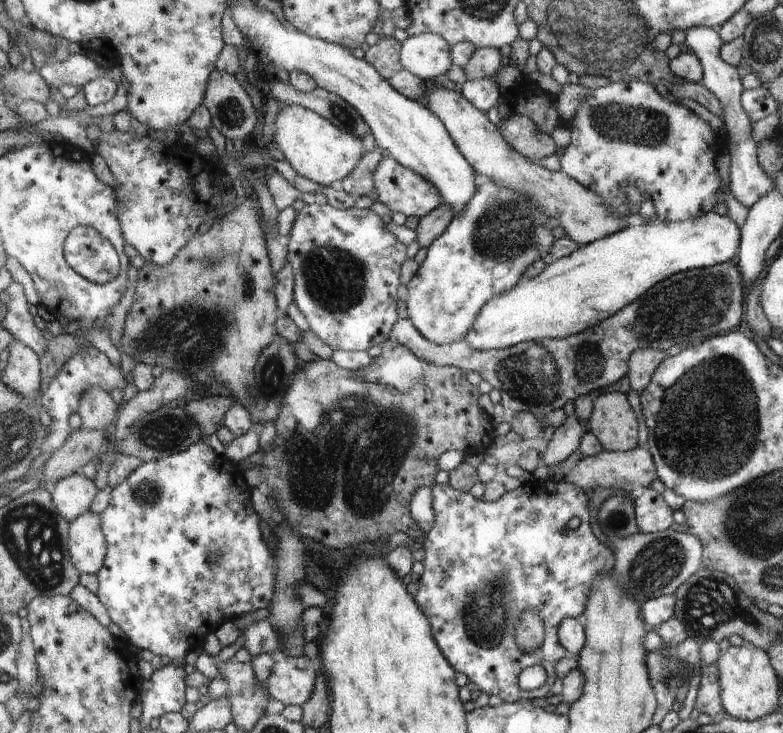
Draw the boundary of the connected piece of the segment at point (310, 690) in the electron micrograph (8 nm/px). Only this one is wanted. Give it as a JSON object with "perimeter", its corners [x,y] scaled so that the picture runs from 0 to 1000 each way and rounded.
{"perimeter":[[[355,894],[341,926],[341,944],[347,955],[386,965],[402,943],[407,907],[391,895]]]}

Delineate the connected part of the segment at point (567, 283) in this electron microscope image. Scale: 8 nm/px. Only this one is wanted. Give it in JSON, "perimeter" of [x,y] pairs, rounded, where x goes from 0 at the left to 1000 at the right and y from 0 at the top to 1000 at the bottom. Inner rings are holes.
{"perimeter":[[[912,288],[893,293],[874,303],[828,303],[819,308],[799,308],[780,322],[743,334],[728,349],[710,353],[702,363],[678,382],[664,382],[663,387],[646,400],[631,404],[618,415],[602,452],[591,467],[603,476],[623,479],[644,476],[665,467],[688,467],[696,462],[718,462],[751,447],[760,446],[770,435],[787,430],[794,420],[808,413],[838,387],[865,372],[902,367],[940,356],[948,314],[928,293],[918,295]]]}

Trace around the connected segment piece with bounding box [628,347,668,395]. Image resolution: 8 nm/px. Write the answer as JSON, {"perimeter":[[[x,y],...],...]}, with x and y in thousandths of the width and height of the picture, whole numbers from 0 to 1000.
{"perimeter":[[[822,475],[808,482],[805,492],[805,531],[817,539],[829,527],[835,508],[852,488],[852,483],[835,475]]]}

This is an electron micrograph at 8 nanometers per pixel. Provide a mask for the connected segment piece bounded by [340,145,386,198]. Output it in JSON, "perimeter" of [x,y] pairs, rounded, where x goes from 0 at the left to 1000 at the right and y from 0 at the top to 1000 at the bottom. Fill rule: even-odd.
{"perimeter":[[[481,198],[475,207],[464,210],[452,233],[434,248],[434,256],[451,270],[470,269],[476,262],[475,240],[481,222],[493,209]]]}

